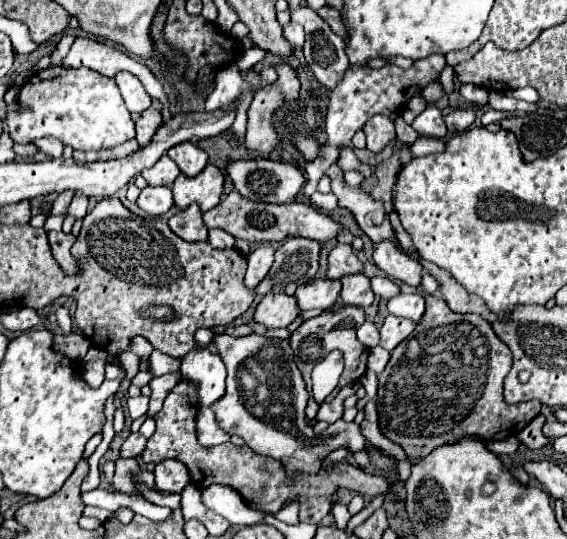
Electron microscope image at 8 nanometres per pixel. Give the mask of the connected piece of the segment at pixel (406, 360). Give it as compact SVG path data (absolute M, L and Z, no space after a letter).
M422 293L422 297L426 299L426 313L422 315L422 321L416 323L414 327L414 333L410 333L410 337L406 337L406 341L402 341L402 345L398 345L392 353L390 353L390 359L384 367L384 371L378 375L378 395L376 395L376 409L378 409L378 421L380 421L380 431L384 437L388 437L392 443L398 443L408 457L426 457L434 447L438 445L444 445L446 441L450 439L456 439L460 435L478 435L482 437L484 441L494 441L494 439L506 439L510 435L516 435L520 429L524 429L536 415L540 415L540 407L542 403L540 401L524 401L524 403L516 403L516 405L508 405L502 397L502 381L506 377L506 361L512 361L512 351L508 349L508 345L504 345L496 333L492 331L490 323L484 321L482 317L474 315L474 313L454 313L444 299L436 297L436 295L428 295L428 293Z

